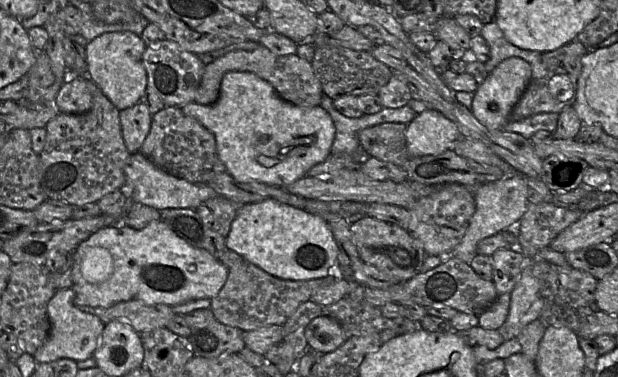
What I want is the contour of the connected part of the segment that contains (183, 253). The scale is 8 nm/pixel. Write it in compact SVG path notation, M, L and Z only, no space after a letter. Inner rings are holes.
M161 220L143 229L106 226L81 242L72 253L72 289L75 306L110 307L115 303L140 300L147 305L177 305L198 299L214 298L224 286L228 269L209 252L189 245Z

